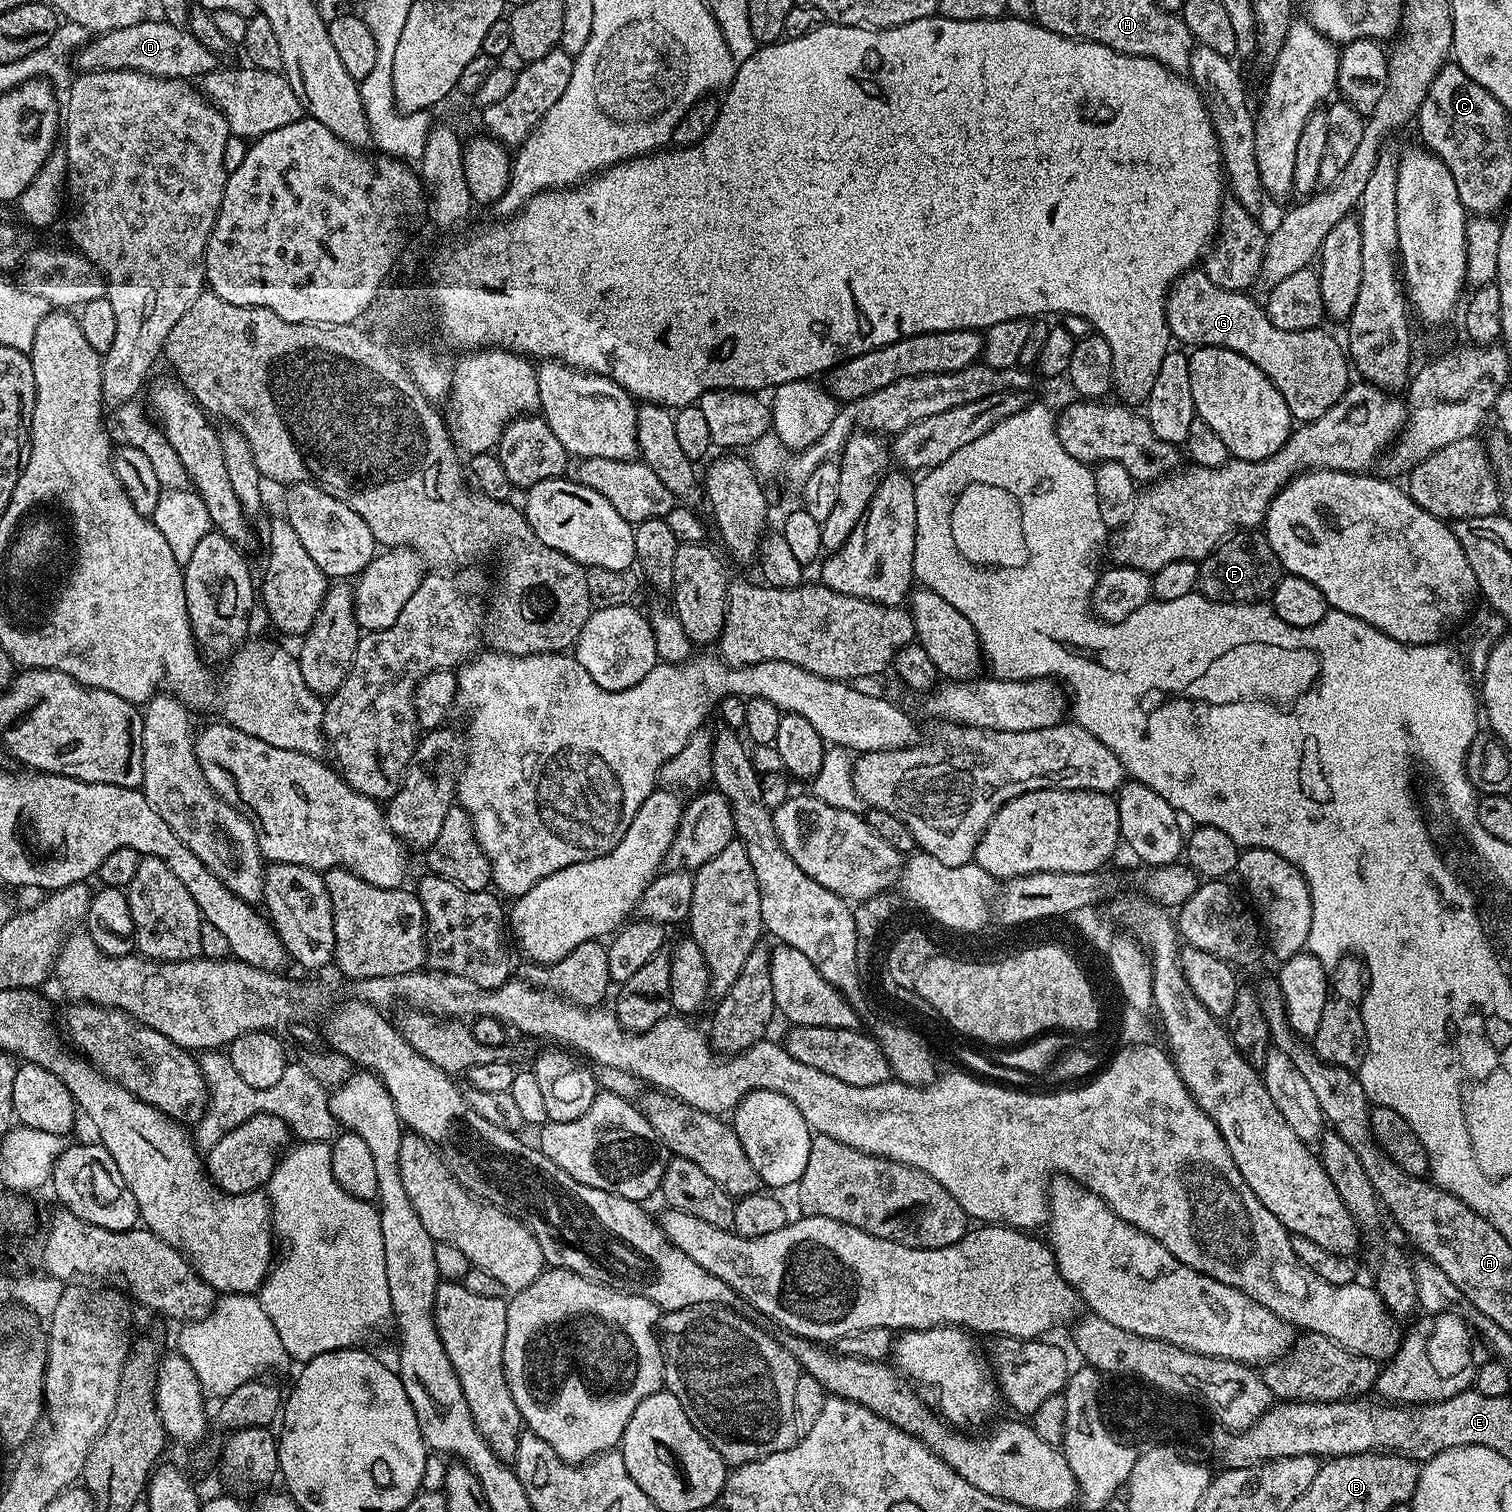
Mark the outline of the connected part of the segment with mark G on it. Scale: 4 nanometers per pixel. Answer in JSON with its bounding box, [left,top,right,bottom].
[1164,270,1350,422]

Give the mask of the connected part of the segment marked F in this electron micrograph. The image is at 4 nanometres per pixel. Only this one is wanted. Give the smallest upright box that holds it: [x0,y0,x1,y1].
[1198,530,1282,604]

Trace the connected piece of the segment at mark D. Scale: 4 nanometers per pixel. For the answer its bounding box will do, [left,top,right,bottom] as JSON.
[74,18,218,81]

